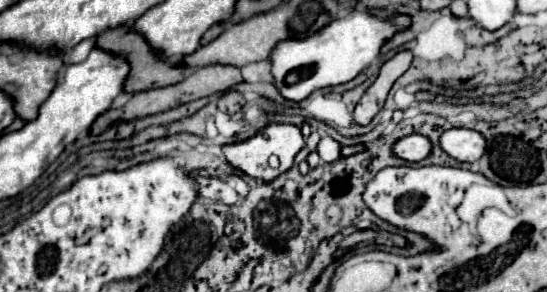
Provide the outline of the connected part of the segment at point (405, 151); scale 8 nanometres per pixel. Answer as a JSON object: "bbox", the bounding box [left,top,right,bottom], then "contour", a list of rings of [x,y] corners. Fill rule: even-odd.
{"bbox":[392,135,430,163],"contour":[[[406,135],[406,137],[398,139],[392,145],[392,153],[398,159],[416,163],[416,161],[422,161],[424,157],[428,157],[428,153],[430,153],[430,141],[426,137],[422,137],[422,135]]]}

